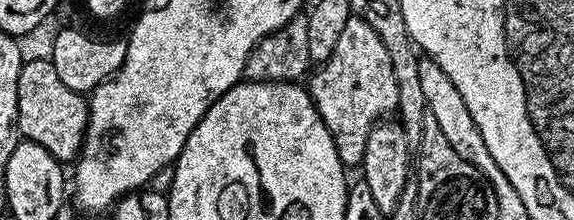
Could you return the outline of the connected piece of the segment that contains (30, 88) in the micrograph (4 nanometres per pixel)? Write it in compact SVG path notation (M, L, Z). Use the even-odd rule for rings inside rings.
M49 59L24 60L17 83L17 119L20 134L33 143L41 143L53 159L71 163L83 152L83 137L87 133L87 107L84 94L73 91L61 83L61 75Z

